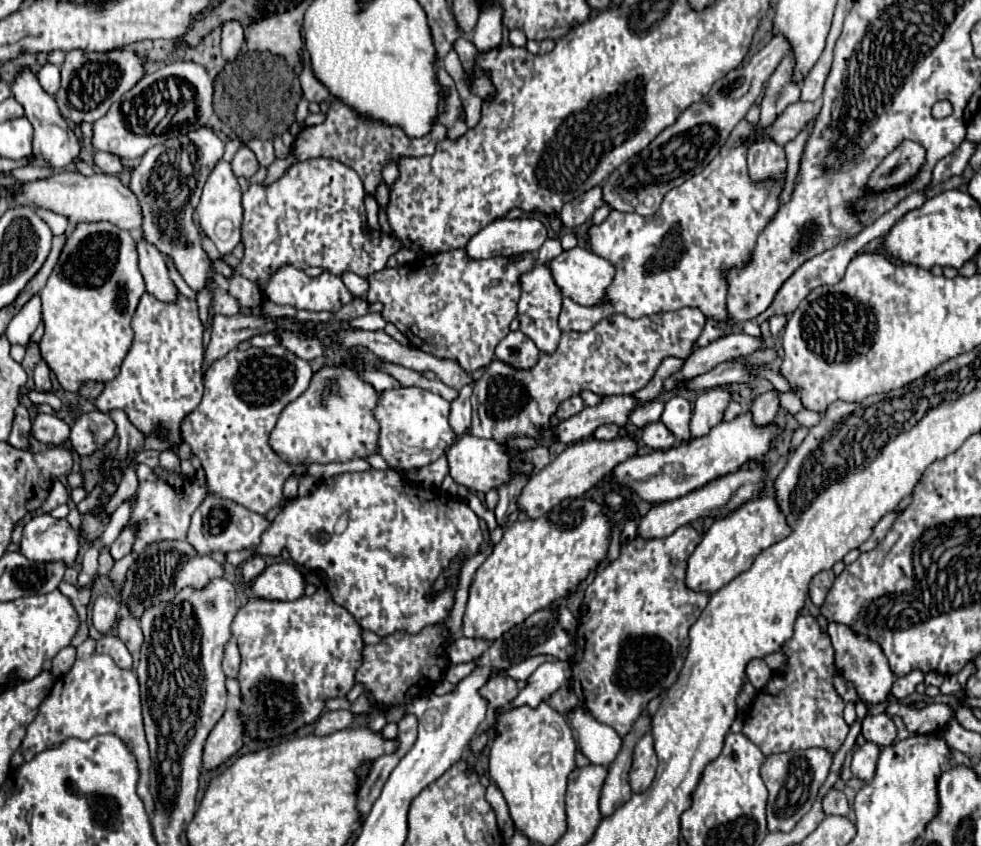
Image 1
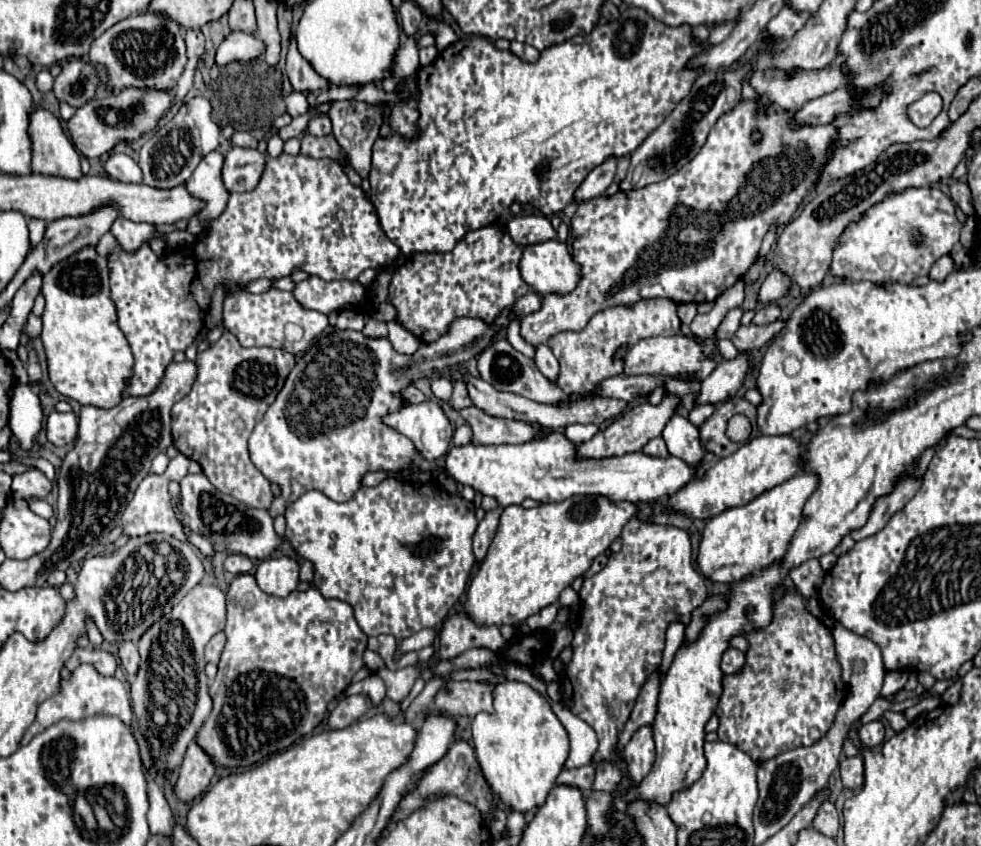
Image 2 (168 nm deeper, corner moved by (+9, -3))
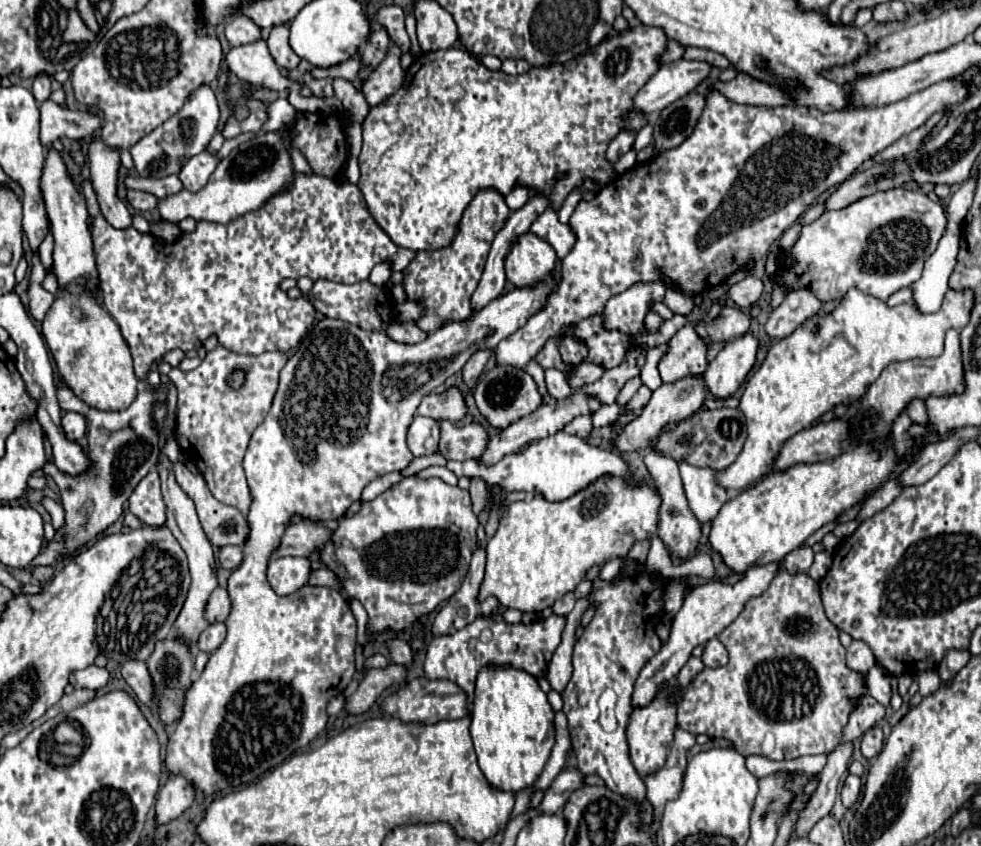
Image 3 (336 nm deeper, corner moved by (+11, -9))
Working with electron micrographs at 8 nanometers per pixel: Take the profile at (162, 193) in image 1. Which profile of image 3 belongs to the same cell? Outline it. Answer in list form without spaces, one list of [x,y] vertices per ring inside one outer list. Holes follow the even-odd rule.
[[[201,85],[189,95],[187,103],[179,113],[175,113],[171,119],[167,119],[167,123],[159,125],[155,131],[151,131],[151,135],[145,135],[139,143],[135,143],[129,149],[139,177],[177,175],[183,167],[183,161],[201,153],[207,147],[213,133],[217,131],[217,125],[219,125],[219,107],[215,93],[209,85]]]

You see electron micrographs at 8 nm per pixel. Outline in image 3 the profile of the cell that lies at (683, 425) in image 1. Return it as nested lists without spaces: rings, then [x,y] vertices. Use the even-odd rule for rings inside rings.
[[[679,463],[687,501],[699,523],[713,521],[719,509],[727,501],[727,491],[717,485],[713,469],[699,469],[687,463]]]

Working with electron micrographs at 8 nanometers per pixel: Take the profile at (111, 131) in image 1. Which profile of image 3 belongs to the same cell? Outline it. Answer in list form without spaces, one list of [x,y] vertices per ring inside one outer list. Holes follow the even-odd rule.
[[[51,99],[41,103],[41,143],[49,147],[61,137],[87,139],[101,127],[101,119],[93,113],[65,109]]]

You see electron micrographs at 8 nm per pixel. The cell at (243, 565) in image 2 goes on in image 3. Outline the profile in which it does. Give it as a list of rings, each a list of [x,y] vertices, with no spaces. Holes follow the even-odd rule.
[[[227,545],[227,547],[219,549],[219,563],[223,569],[233,571],[235,567],[239,567],[241,559],[243,559],[243,553],[241,553],[241,547],[237,547],[237,545]]]

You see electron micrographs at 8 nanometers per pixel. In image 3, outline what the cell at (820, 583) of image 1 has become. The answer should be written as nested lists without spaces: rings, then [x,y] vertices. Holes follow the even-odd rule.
[[[803,545],[803,547],[795,547],[785,559],[783,559],[783,567],[789,571],[789,573],[807,573],[807,569],[811,567],[813,563],[813,549],[809,545]]]

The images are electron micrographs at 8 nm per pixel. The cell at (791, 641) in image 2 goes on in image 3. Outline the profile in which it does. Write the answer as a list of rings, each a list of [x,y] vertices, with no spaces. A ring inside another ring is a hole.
[[[781,571],[769,589],[753,597],[739,617],[723,629],[719,641],[729,651],[729,663],[715,669],[705,667],[689,683],[677,709],[677,725],[681,729],[693,735],[705,733],[709,739],[725,737],[745,757],[765,755],[775,761],[821,755],[837,747],[859,697],[867,695],[867,685],[865,675],[847,667],[847,651],[839,641],[839,629],[823,611],[817,581],[807,573],[791,575]]]

